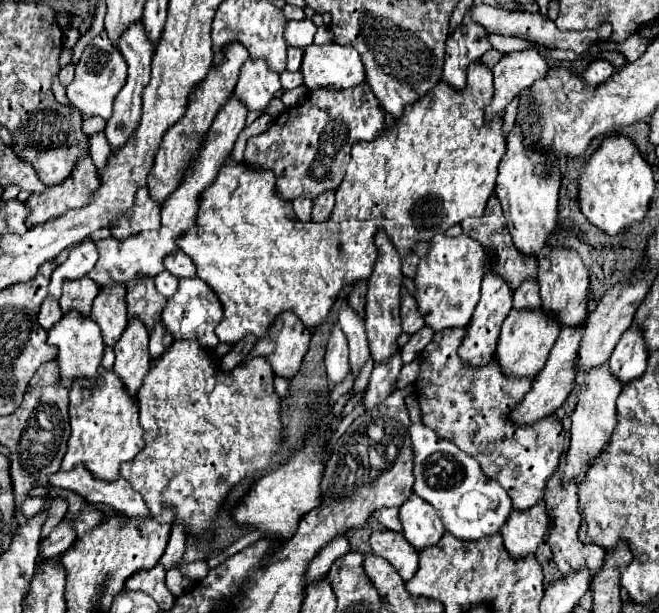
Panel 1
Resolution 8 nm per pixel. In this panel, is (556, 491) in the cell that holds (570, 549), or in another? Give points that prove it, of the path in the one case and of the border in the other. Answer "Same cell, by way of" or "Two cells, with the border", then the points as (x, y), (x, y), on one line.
Same cell, by way of (568, 503)

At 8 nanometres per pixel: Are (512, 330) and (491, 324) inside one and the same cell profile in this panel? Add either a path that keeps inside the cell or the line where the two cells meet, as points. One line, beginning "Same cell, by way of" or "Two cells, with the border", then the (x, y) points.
Two cells, with the border (494, 359), (496, 345), (499, 341), (499, 336), (501, 333), (503, 322), (507, 319), (507, 316), (509, 315), (509, 312), (512, 309)

